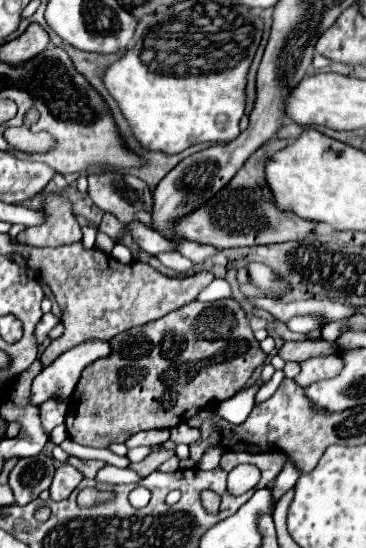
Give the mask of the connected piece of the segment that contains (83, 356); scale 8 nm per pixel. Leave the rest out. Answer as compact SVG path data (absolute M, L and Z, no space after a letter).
M88 340L72 350L60 354L48 368L44 368L32 382L32 404L42 404L48 398L70 398L82 370L96 358L108 356L106 340Z

